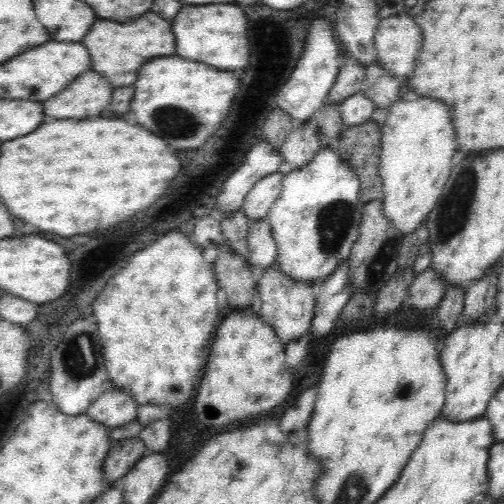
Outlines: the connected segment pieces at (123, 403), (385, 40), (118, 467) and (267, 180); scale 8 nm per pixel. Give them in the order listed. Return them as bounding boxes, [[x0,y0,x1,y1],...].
[[86,387,138,429],[374,14,424,78],[104,437,149,484],[242,172,284,220]]

